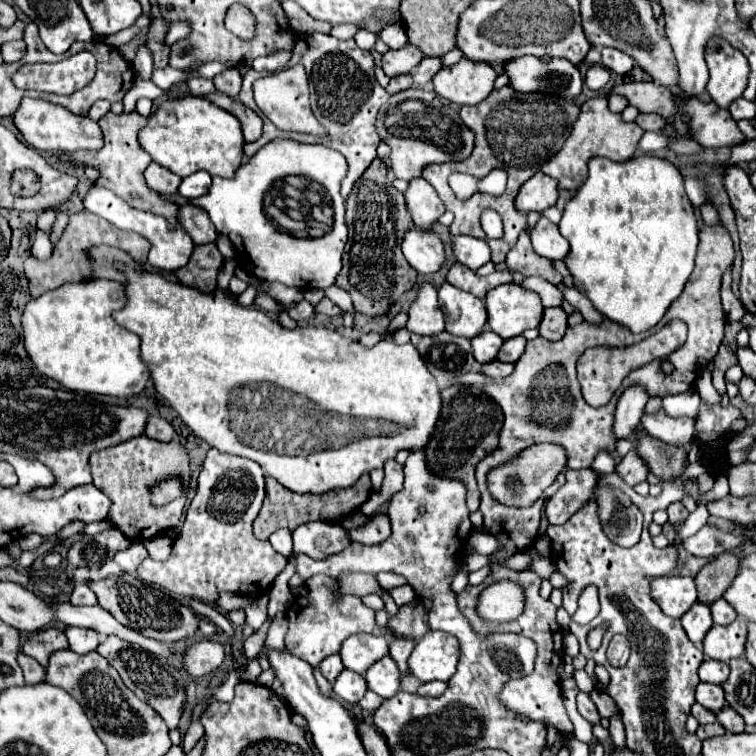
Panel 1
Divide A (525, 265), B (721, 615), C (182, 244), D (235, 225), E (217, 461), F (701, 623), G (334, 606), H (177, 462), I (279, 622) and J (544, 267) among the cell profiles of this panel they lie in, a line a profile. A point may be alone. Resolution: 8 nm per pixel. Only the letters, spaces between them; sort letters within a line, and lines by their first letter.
A J
B
C
D
E
F
G
H
I

